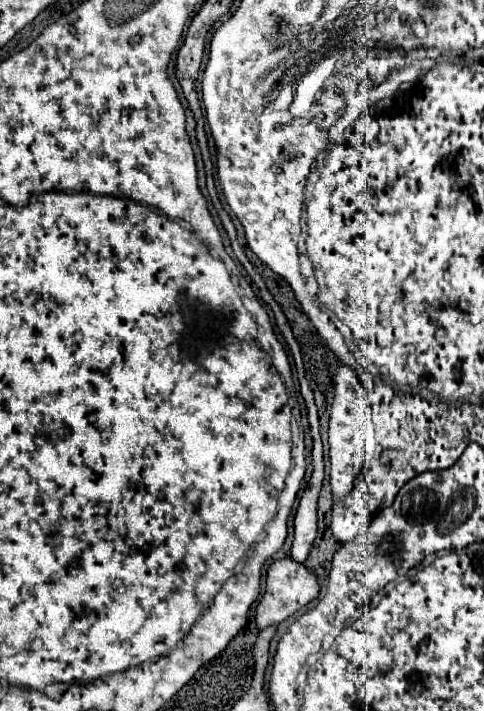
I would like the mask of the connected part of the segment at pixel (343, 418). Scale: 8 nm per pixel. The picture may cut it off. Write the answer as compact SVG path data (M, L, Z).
M346 365L338 367L334 393L336 393L336 397L334 397L334 405L332 405L332 411L330 411L330 429L328 429L330 463L332 463L330 483L332 483L334 499L340 501L346 493L350 493L350 489L354 485L354 479L358 477L358 473L362 469L362 463L364 463L364 437L366 437L366 427L372 421L372 411L370 411L366 391L364 391L362 383L358 381L356 373Z

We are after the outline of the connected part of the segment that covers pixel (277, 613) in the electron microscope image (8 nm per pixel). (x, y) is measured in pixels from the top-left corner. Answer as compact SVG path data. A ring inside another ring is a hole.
M290 557L274 561L268 567L268 573L266 573L266 591L256 605L256 625L258 625L258 629L266 629L268 625L282 623L290 615L294 615L298 609L302 609L304 605L314 601L318 597L318 591L320 591L320 587L318 587L316 575L310 569L306 569L302 563L298 563Z

